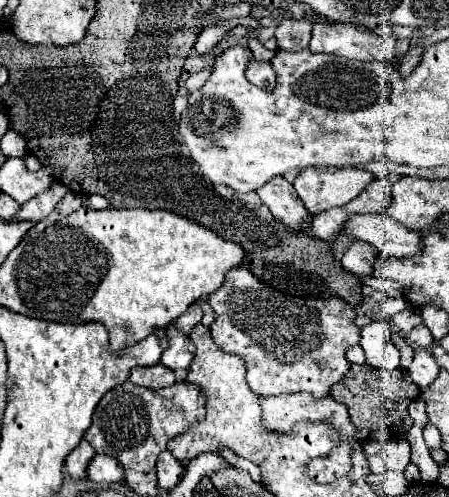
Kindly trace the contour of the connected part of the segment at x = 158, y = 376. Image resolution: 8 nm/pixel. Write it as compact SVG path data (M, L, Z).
M159 363L151 367L135 367L131 371L129 381L147 389L163 389L177 383L177 377L175 377L175 371L169 371L165 365Z

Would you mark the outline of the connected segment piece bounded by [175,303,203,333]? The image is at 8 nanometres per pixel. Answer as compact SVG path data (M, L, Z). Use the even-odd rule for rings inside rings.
M193 303L193 307L189 307L189 311L185 311L185 315L181 315L175 325L181 327L185 333L191 333L191 329L201 321L201 307L197 303Z

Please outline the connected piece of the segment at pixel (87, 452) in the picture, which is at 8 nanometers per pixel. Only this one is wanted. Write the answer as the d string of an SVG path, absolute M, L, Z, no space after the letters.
M85 439L79 443L77 449L73 449L67 459L65 459L65 471L69 475L73 475L77 481L85 479L85 465L89 463L89 459L93 459L95 451L89 443L85 443Z

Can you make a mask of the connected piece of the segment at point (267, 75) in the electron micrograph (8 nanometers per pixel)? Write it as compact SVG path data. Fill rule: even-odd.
M249 59L249 67L245 71L245 77L261 87L261 89L273 89L277 85L277 75L275 75L275 69L271 67L271 63L265 63L265 61L257 61L257 59Z

